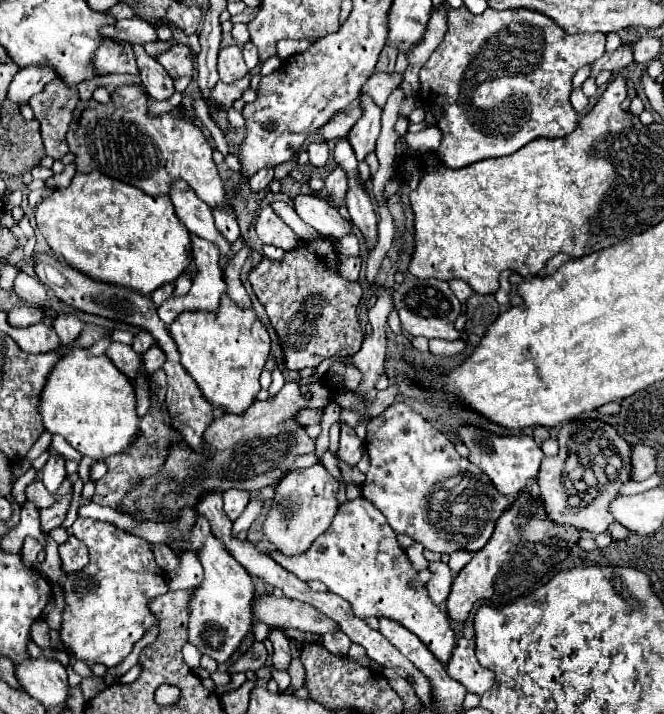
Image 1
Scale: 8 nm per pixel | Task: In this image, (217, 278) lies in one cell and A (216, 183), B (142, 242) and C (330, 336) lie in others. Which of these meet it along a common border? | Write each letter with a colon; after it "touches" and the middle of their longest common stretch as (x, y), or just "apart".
A: apart
B: touches (191, 248)
C: apart

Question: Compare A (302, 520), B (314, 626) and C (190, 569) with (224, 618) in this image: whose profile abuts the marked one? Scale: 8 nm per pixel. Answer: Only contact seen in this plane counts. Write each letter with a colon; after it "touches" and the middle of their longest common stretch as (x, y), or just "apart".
A: apart
B: touches (252, 607)
C: touches (199, 561)

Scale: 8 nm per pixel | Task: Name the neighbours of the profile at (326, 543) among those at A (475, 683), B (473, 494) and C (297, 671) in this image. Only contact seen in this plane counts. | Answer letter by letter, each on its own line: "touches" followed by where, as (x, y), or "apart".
A: touches (453, 650)
B: touches (381, 513)
C: apart

